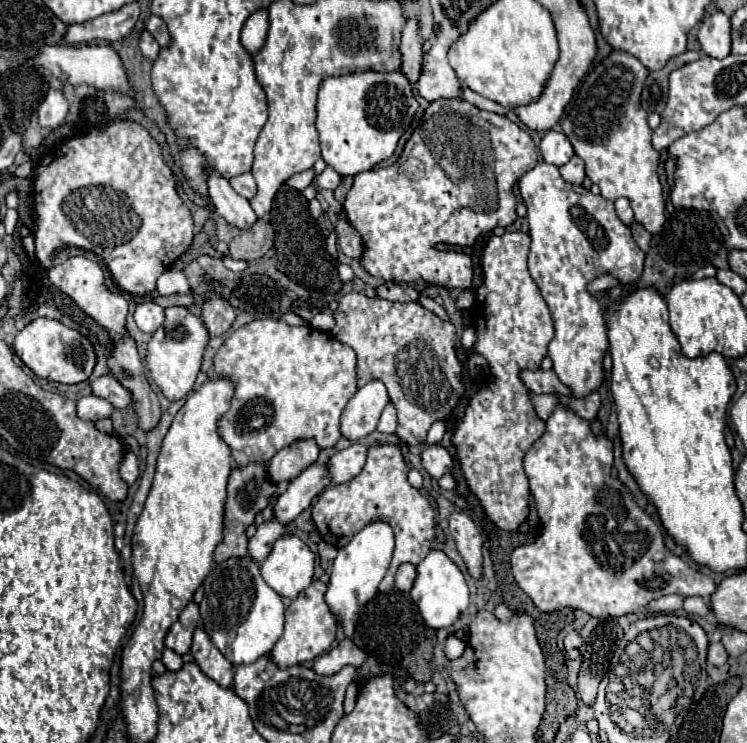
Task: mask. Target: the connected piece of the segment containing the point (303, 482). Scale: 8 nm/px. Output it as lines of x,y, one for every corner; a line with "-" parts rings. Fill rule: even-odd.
326,464
308,466
274,502
274,520
280,524
290,524
302,510
306,510
316,494
320,494
330,484
330,474
326,474

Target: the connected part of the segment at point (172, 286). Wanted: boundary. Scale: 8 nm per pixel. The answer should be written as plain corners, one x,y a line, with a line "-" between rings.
170,268
166,270
160,278
158,278
158,286
156,286
158,294
162,296
168,296
168,294
186,294
190,292
190,286
188,286
188,278
182,270
176,270
176,268

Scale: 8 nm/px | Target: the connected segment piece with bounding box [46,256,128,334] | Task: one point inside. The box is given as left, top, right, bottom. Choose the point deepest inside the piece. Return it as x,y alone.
80,278

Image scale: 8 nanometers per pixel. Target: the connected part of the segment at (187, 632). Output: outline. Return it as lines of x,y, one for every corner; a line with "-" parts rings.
188,602
188,606
180,612
180,618
170,626
168,634
166,634
166,648
172,648
178,654
186,654
190,652
190,644
192,644
192,634
198,626
198,604
196,602

